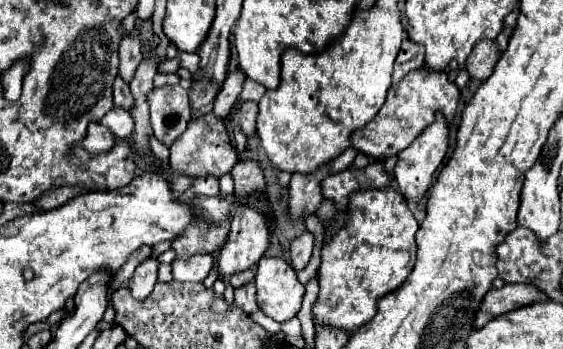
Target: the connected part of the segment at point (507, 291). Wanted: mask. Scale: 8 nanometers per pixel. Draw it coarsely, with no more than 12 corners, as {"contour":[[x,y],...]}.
{"contour":[[535,285],[489,289],[475,313],[475,329],[499,313],[547,301]]}

